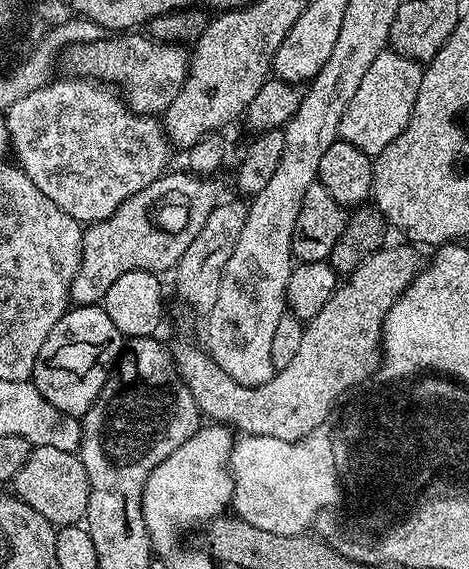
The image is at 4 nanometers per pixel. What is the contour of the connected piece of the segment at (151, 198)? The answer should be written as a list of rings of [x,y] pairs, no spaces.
[[[187,170],[168,171],[129,197],[111,217],[88,223],[83,228],[83,261],[71,283],[70,303],[102,305],[109,286],[129,270],[170,273],[181,254],[189,250],[193,238],[197,238],[201,226],[205,226],[205,218],[221,202],[219,188],[213,181]]]

